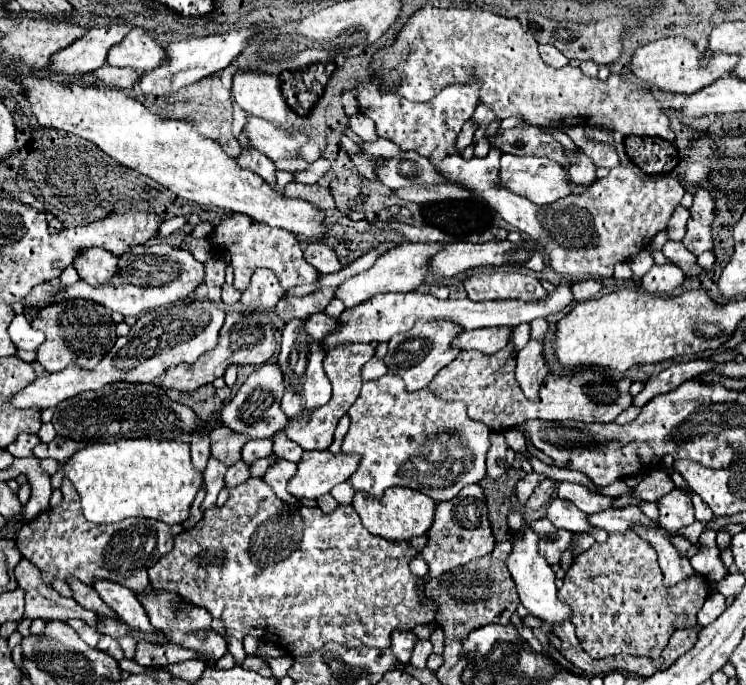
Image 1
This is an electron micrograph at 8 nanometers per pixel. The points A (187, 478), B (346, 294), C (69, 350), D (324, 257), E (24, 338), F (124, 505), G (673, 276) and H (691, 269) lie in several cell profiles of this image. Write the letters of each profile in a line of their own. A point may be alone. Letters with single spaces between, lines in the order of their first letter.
A F
B
C
D
E
G
H

